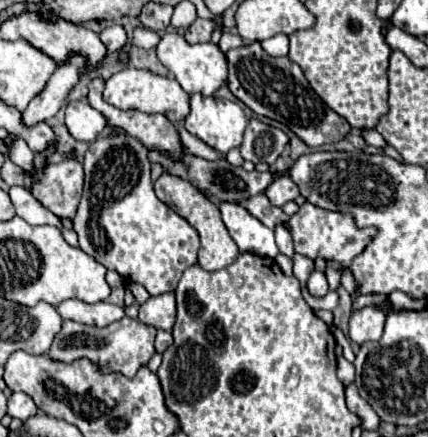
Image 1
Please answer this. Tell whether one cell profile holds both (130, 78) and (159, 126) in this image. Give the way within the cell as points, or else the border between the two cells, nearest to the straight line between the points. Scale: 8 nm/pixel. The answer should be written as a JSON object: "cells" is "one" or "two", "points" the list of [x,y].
{"cells":"two","points":[[105,82],[102,96],[113,107],[122,110],[134,109],[135,111],[142,111],[147,115],[160,113],[171,123],[176,124]]}

